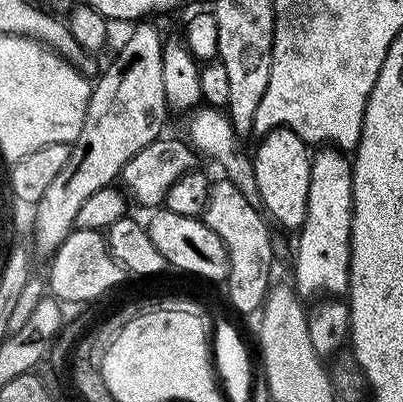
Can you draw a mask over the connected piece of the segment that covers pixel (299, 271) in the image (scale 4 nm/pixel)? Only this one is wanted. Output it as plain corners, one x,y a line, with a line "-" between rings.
322,146
310,157
308,210
293,253
293,287
303,298
338,298
350,286
350,235
352,234
352,160
345,151

